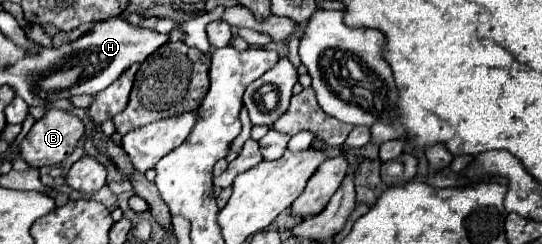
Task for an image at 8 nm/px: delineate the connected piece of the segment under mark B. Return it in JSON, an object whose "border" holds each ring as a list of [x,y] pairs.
{"border":[[[48,110],[42,120],[38,120],[32,130],[26,134],[26,138],[20,142],[20,156],[22,160],[32,166],[32,168],[42,168],[42,166],[52,166],[62,162],[66,156],[72,154],[76,142],[84,136],[84,124],[70,112],[62,110]]]}

